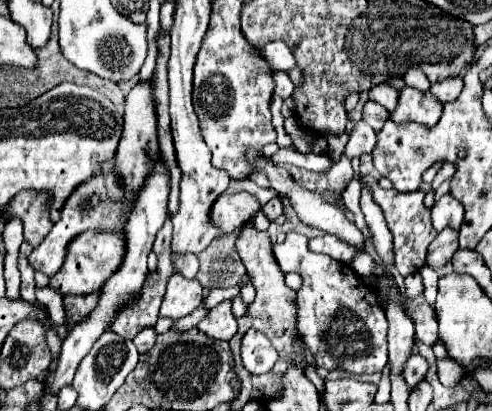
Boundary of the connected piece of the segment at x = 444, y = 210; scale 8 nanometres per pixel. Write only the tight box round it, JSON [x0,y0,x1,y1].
[431,194,463,232]

